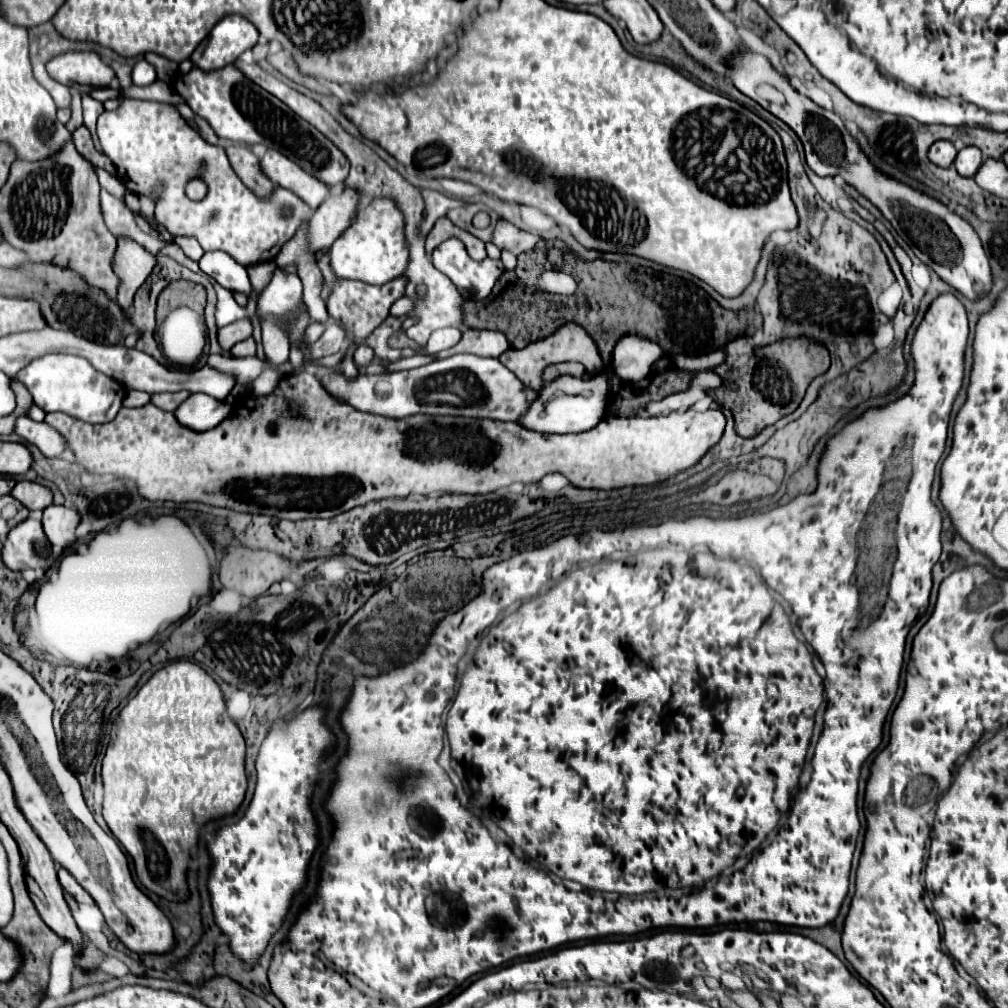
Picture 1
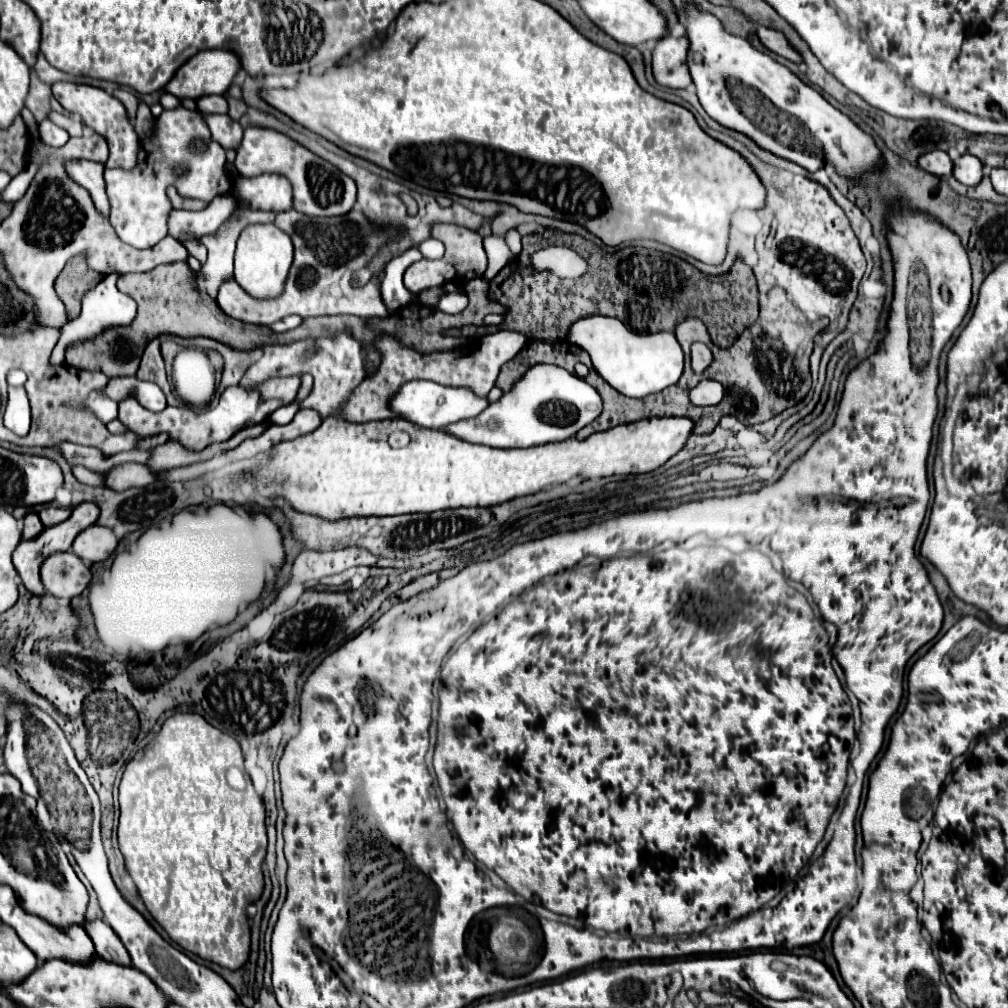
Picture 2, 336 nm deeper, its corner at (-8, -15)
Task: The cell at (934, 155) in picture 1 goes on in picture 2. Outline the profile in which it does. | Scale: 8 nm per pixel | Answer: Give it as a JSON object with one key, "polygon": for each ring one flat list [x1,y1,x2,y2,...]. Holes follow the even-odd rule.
{"polygon":[[932,150,918,158,918,166,934,176,950,176,952,174,952,160,944,150]]}

